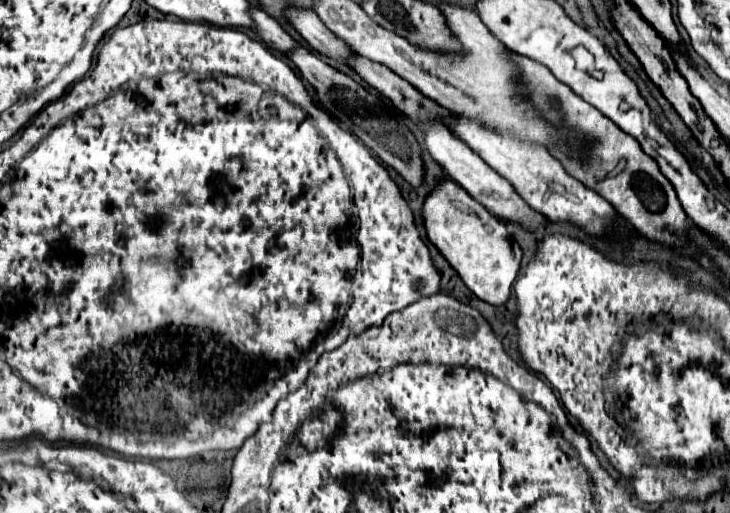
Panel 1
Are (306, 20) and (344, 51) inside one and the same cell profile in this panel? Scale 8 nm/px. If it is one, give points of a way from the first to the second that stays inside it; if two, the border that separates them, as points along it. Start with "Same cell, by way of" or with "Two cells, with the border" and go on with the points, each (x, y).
Same cell, by way of (325, 40)

